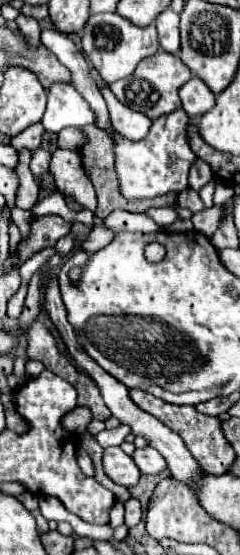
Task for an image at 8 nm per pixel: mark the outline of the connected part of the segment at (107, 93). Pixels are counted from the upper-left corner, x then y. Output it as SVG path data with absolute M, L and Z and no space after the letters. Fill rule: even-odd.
M103 87L101 89L105 101L107 101L107 107L109 107L109 115L111 115L111 123L115 127L115 131L123 137L127 137L129 141L139 141L143 137L147 137L149 133L149 127L151 127L151 119L145 117L143 113L139 111L133 111L129 107L125 107L123 103L119 103L111 89L109 87Z

